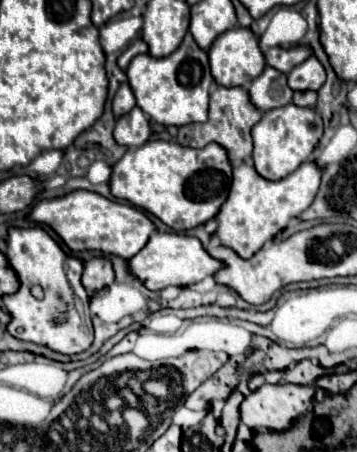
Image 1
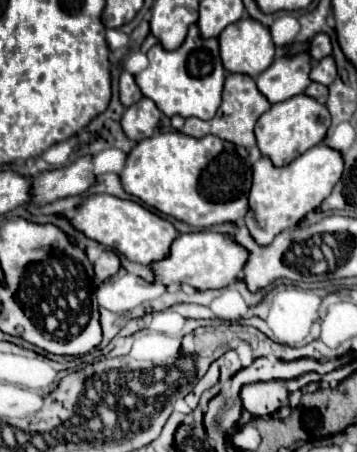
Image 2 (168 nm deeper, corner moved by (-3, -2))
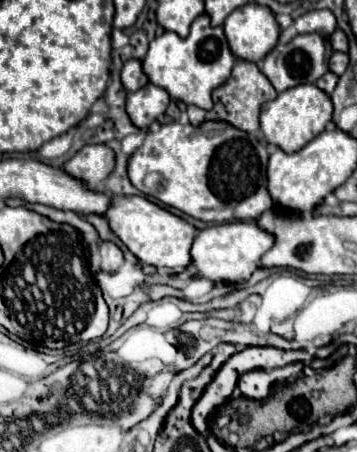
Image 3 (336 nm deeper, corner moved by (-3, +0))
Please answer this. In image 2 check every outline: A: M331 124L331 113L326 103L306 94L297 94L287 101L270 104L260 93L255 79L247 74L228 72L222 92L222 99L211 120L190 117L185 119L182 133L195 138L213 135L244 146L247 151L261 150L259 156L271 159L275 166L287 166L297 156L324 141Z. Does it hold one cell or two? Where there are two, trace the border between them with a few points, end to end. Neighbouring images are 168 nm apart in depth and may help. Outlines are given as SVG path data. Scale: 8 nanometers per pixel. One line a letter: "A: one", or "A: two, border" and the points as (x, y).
A: two, border (271, 104), (253, 126), (256, 147)

